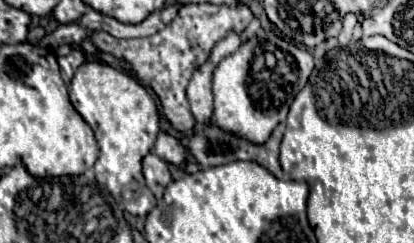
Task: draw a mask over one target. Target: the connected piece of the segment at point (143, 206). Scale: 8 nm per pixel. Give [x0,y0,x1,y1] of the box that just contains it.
[69,60,159,216]

